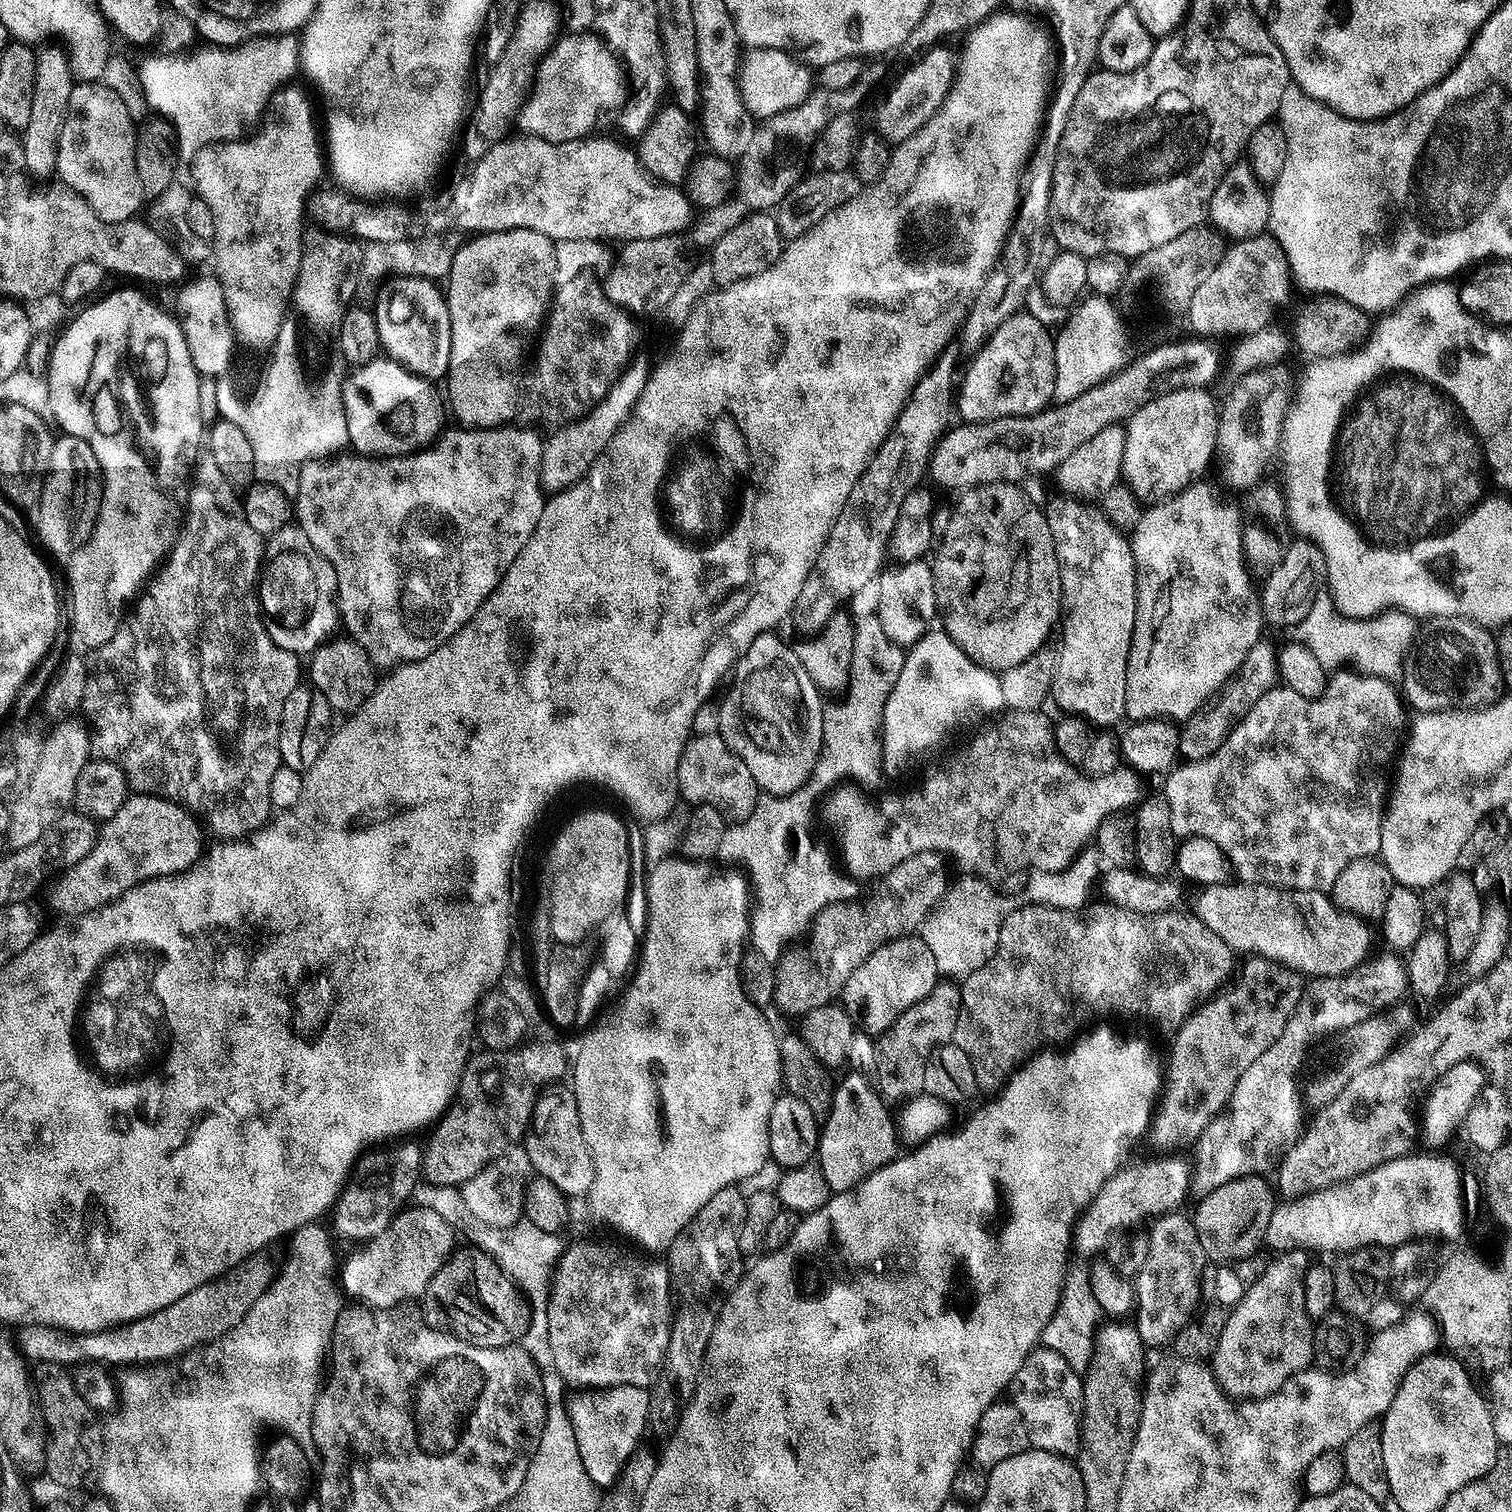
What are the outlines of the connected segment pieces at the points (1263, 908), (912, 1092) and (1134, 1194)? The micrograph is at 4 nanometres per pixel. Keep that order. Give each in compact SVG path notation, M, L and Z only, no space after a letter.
M1217 882L1207 885L1201 891L1204 893L1196 900L1194 915L1206 926L1210 926L1210 930L1214 930L1214 934L1218 934L1218 938L1222 938L1222 942L1226 942L1226 946L1230 946L1233 953L1265 956L1268 960L1277 960L1308 978L1345 976L1373 955L1373 925L1363 916L1343 912L1332 901L1331 895L1297 888L1275 888L1272 884L1231 883Z
M938 982L922 1002L910 1006L875 1041L876 1076L874 1084L885 1101L908 1102L924 1092L926 1062L930 1054L952 1040L960 1013L960 990L955 983Z
M1160 1155L1164 1156L1152 1156L1149 1160L1133 1159L1107 1180L1078 1222L1078 1235L1074 1240L1077 1253L1080 1251L1087 1258L1103 1253L1108 1243L1117 1236L1131 1233L1139 1229L1136 1228L1139 1224L1147 1225L1157 1217L1181 1207L1184 1195L1190 1192L1193 1169L1189 1161L1187 1164L1180 1156Z

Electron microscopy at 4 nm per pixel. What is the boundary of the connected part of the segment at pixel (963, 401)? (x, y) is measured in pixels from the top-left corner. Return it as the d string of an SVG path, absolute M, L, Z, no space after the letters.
M1027 310L1006 318L1006 322L1002 322L991 339L969 359L972 361L969 362L968 369L965 372L963 369L962 379L954 396L954 408L959 419L969 424L981 424L984 420L997 420L1007 416L1032 416L1049 407L1053 403L1056 377L1055 349L1056 341L1050 328L1038 322Z

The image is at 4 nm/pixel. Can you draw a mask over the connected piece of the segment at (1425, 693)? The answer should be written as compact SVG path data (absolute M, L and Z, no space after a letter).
M1433 616L1418 628L1418 643L1408 647L1404 658L1402 696L1417 713L1486 708L1505 691L1500 669L1497 637L1473 620L1457 616Z

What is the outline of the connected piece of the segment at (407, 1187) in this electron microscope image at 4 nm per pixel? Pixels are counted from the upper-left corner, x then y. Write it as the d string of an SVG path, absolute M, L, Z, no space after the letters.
M396 1144L393 1148L378 1147L382 1146L373 1147L373 1152L365 1151L355 1161L354 1168L356 1172L360 1171L360 1177L356 1184L349 1183L335 1200L330 1215L332 1214L331 1231L337 1237L340 1235L348 1240L360 1240L356 1242L373 1240L375 1236L382 1234L382 1230L386 1230L386 1226L390 1226L396 1213L411 1201L408 1199L411 1198L416 1183L421 1183L424 1166L421 1145Z

